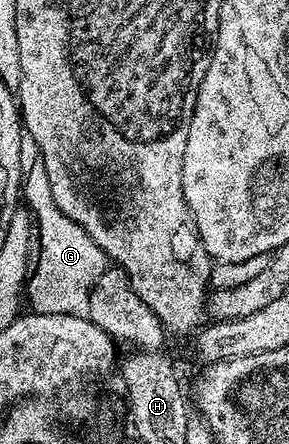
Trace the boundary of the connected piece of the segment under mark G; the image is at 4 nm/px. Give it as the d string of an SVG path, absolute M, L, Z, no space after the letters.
M35 156L29 169L27 166L22 183L22 195L34 218L34 232L41 238L38 267L31 271L26 284L26 303L35 313L62 313L70 317L85 317L90 309L90 293L94 281L106 273L110 260L104 250L96 244L70 217L58 209L50 179L46 174L43 156Z

